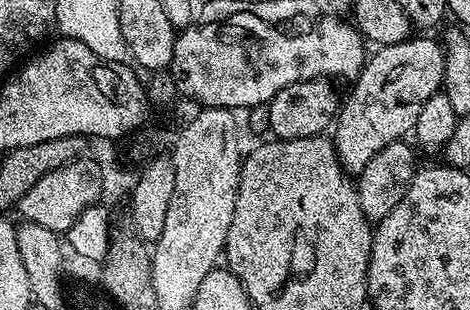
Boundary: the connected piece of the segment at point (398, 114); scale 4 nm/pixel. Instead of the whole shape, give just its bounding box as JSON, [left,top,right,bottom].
[332,38,444,174]

